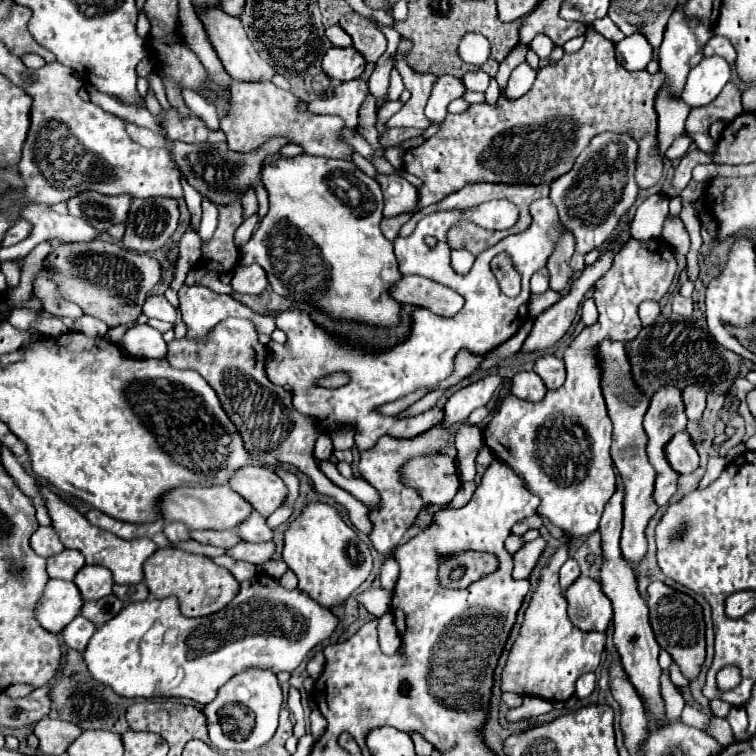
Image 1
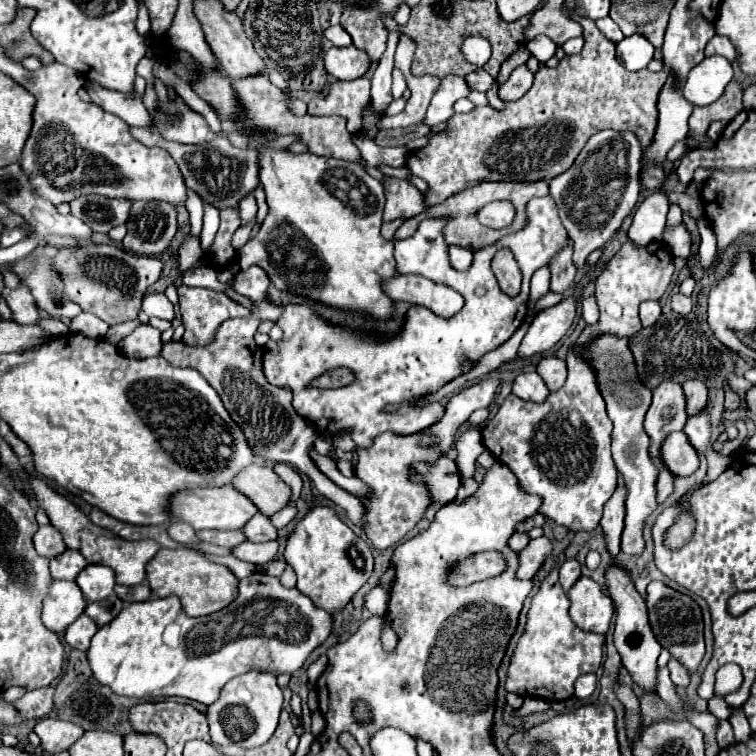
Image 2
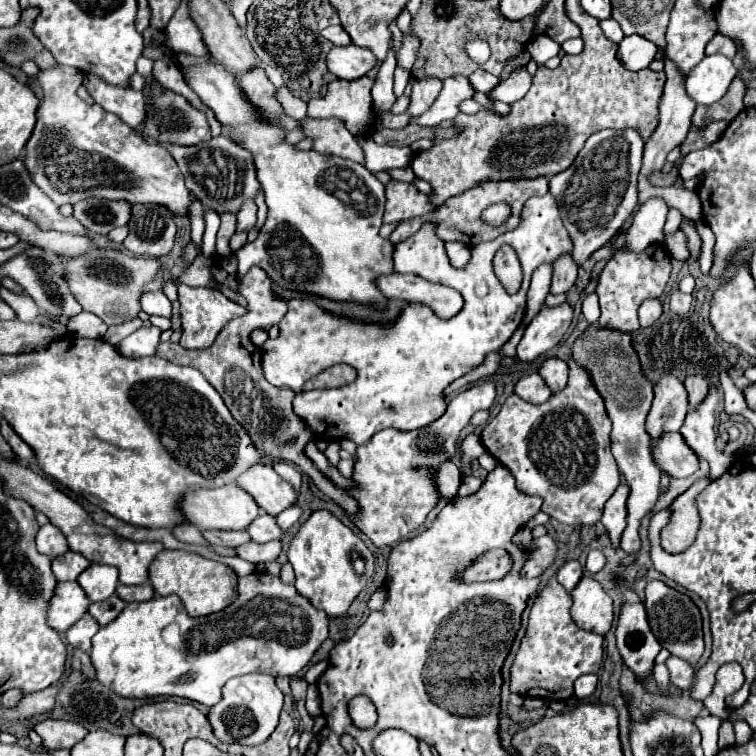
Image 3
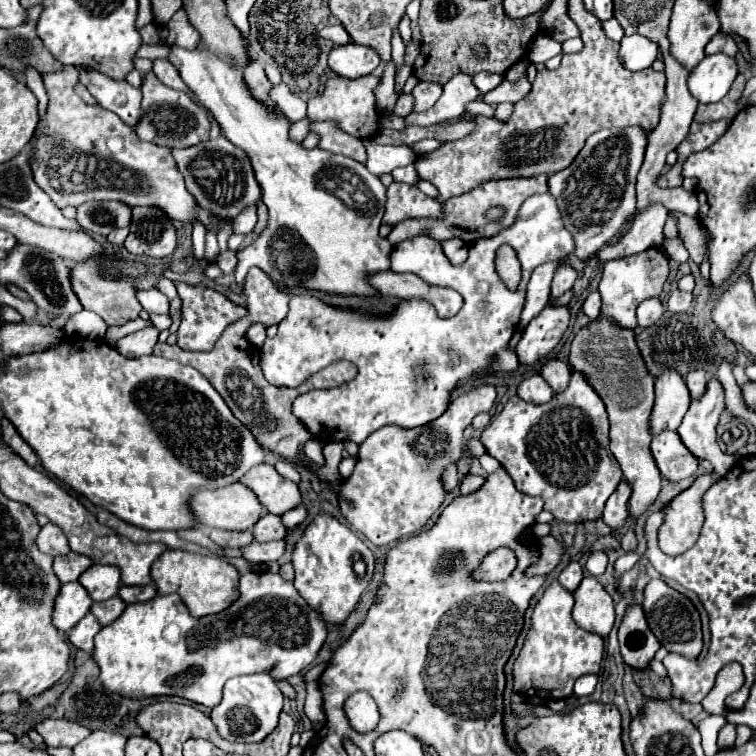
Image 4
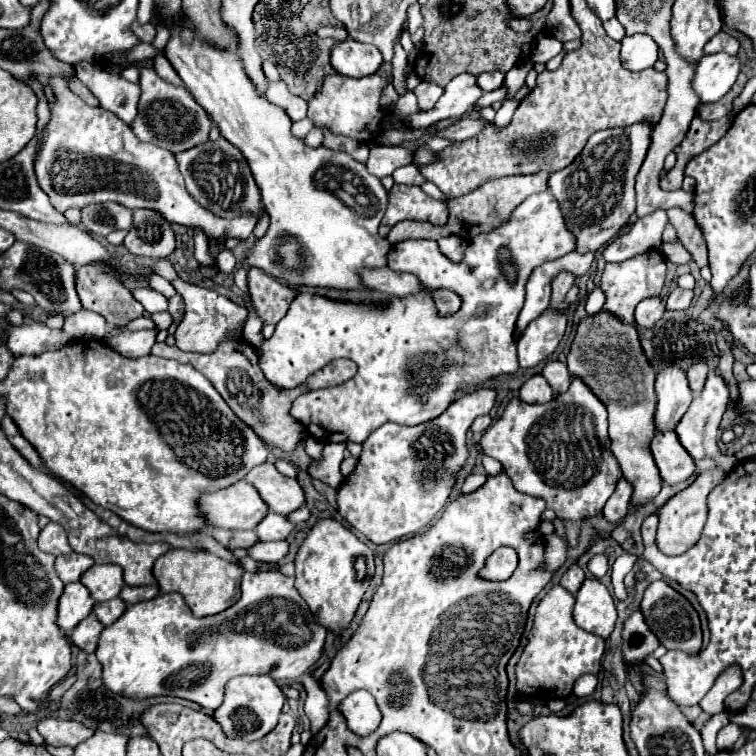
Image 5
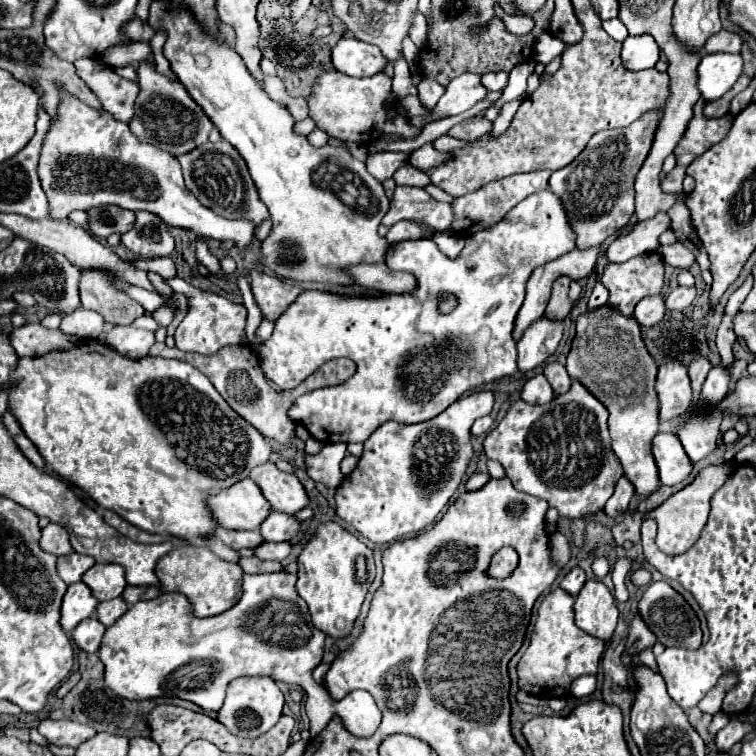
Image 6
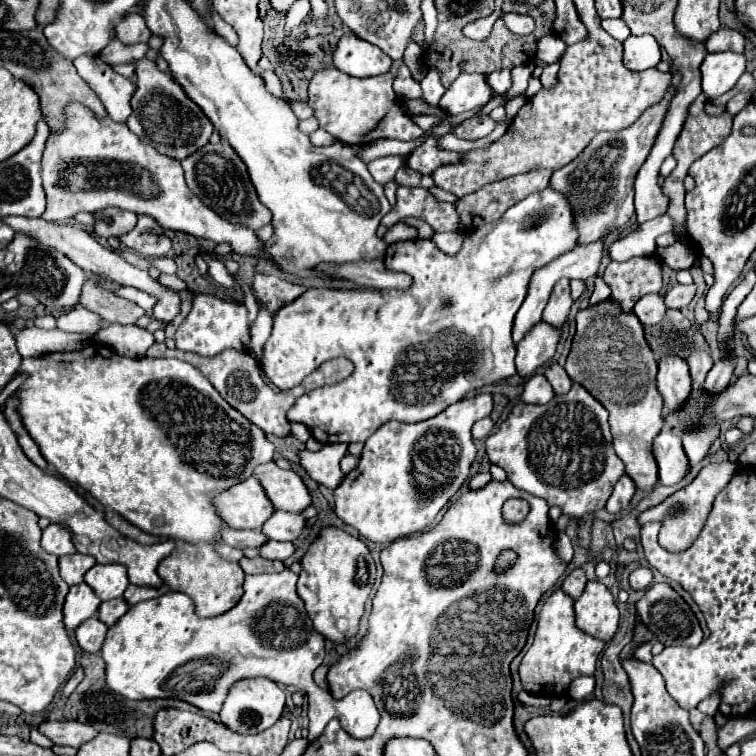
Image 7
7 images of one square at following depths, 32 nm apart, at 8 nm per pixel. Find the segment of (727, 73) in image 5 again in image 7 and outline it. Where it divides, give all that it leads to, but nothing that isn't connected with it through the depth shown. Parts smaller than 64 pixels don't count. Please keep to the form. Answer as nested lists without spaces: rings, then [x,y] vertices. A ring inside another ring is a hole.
[[[736,52],[708,54],[700,70],[702,70],[702,90],[706,98],[716,98],[728,92],[746,72],[746,58],[744,54]]]

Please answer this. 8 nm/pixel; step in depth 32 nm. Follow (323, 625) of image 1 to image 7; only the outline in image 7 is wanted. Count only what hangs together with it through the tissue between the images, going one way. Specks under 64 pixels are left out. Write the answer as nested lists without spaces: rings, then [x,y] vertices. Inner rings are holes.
[[[284,568],[284,570],[278,572],[278,574],[246,576],[246,580],[244,580],[244,596],[240,598],[240,602],[238,602],[232,610],[228,610],[226,614],[220,614],[220,616],[216,616],[216,618],[200,618],[200,616],[196,616],[196,608],[194,608],[194,604],[192,604],[192,598],[190,598],[190,596],[184,596],[184,594],[180,594],[180,592],[166,592],[166,594],[162,594],[160,598],[156,598],[156,600],[144,600],[144,602],[140,602],[140,604],[130,606],[130,610],[108,630],[108,636],[106,636],[106,640],[104,640],[104,648],[102,648],[102,652],[100,652],[102,658],[104,658],[104,662],[106,662],[106,684],[108,684],[114,692],[118,692],[118,694],[122,694],[124,698],[130,698],[130,700],[176,698],[176,700],[184,700],[184,702],[188,702],[188,704],[192,704],[192,706],[196,706],[196,708],[200,708],[200,710],[204,710],[204,712],[220,712],[220,708],[222,708],[222,704],[224,704],[224,700],[226,700],[226,696],[228,696],[228,690],[232,688],[234,682],[244,680],[244,678],[260,678],[260,676],[264,676],[264,678],[270,678],[270,680],[274,680],[274,682],[278,682],[278,684],[296,686],[296,688],[300,688],[300,690],[306,692],[306,696],[308,696],[308,700],[310,700],[310,702],[308,702],[308,718],[310,718],[310,726],[308,726],[310,736],[308,736],[308,740],[310,740],[310,742],[320,736],[320,732],[324,730],[324,726],[326,726],[332,718],[338,718],[338,720],[340,720],[340,726],[342,726],[350,736],[354,736],[354,738],[368,738],[368,736],[372,736],[372,732],[376,730],[376,724],[379,723],[380,714],[377,707],[374,706],[372,696],[368,696],[368,692],[356,690],[356,692],[352,694],[352,700],[334,700],[328,692],[320,690],[320,688],[314,684],[314,680],[312,680],[314,670],[316,670],[316,668],[322,664],[322,660],[324,660],[324,638],[312,628],[312,622],[308,620],[308,614],[304,612],[304,606],[302,606],[304,602],[300,600],[300,596],[296,594],[296,588],[294,588],[294,576],[296,576],[296,574],[294,574],[290,568]]]

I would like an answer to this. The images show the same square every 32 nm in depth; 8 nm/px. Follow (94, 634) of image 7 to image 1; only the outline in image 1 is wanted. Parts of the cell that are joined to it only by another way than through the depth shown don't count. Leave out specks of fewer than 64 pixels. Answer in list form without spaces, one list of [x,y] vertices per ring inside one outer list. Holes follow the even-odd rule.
[[[78,616],[76,620],[72,620],[64,632],[62,632],[62,638],[64,642],[68,644],[68,648],[74,648],[74,650],[86,650],[88,646],[88,640],[92,638],[92,634],[96,632],[96,626],[84,618],[84,616]]]

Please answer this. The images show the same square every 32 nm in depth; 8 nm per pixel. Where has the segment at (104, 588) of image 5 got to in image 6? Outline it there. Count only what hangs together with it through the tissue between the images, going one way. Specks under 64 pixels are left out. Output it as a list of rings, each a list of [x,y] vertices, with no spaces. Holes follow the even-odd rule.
[[[94,564],[84,574],[84,584],[88,584],[98,600],[112,600],[124,592],[128,582],[120,564]]]

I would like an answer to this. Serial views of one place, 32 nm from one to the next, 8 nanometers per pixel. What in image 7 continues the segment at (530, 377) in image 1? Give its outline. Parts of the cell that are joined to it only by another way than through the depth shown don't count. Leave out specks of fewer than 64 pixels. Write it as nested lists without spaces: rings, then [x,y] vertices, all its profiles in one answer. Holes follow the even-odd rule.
[[[534,374],[524,384],[524,392],[520,398],[528,404],[548,404],[548,400],[554,398],[554,390],[544,374]]]

